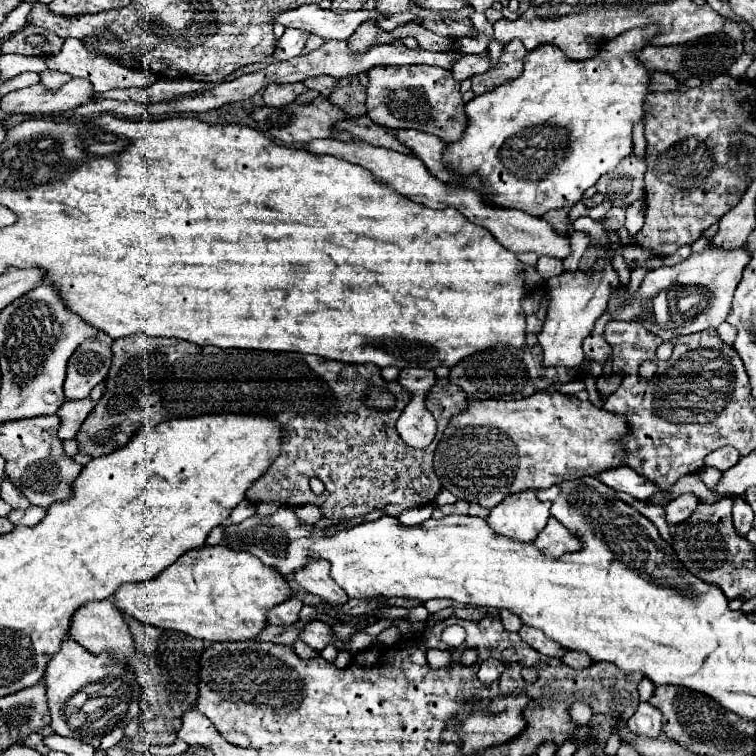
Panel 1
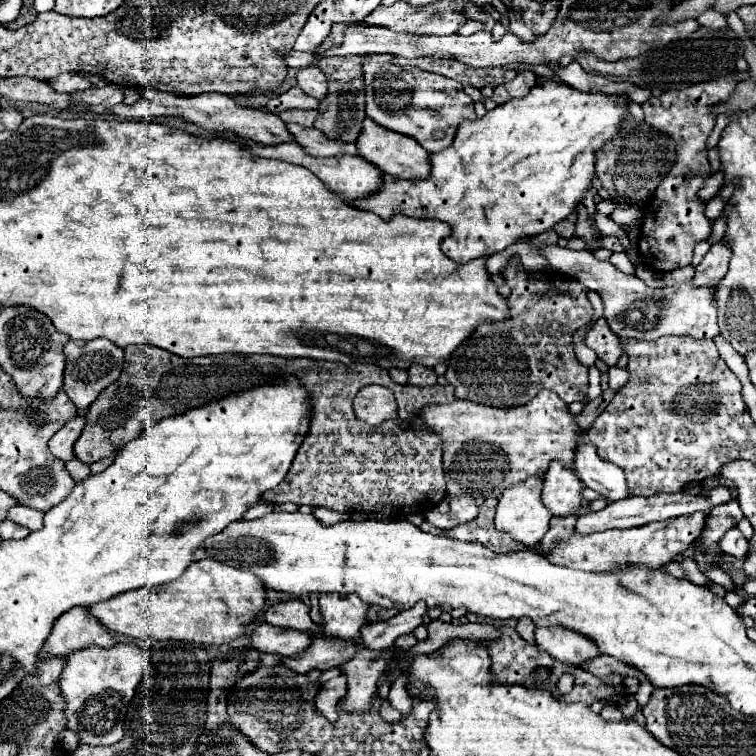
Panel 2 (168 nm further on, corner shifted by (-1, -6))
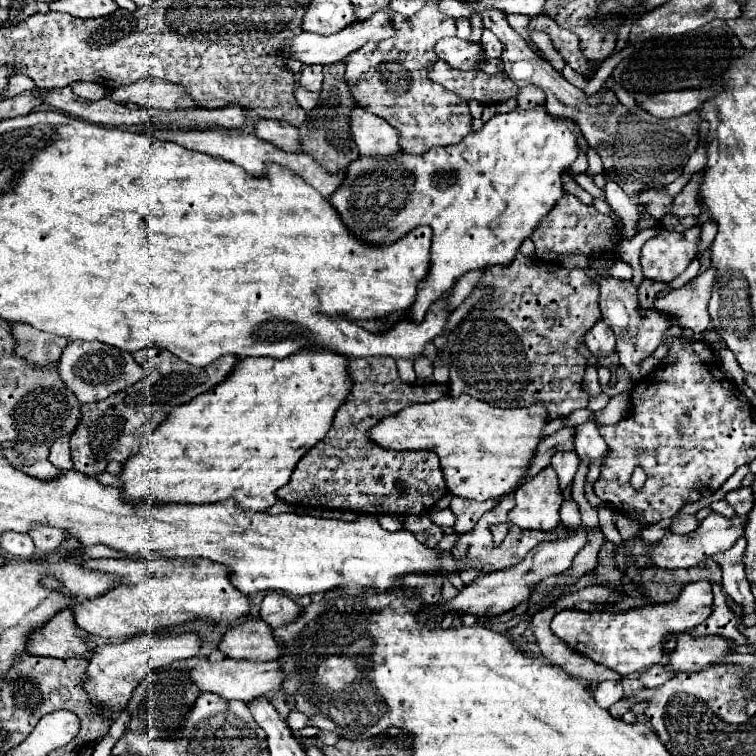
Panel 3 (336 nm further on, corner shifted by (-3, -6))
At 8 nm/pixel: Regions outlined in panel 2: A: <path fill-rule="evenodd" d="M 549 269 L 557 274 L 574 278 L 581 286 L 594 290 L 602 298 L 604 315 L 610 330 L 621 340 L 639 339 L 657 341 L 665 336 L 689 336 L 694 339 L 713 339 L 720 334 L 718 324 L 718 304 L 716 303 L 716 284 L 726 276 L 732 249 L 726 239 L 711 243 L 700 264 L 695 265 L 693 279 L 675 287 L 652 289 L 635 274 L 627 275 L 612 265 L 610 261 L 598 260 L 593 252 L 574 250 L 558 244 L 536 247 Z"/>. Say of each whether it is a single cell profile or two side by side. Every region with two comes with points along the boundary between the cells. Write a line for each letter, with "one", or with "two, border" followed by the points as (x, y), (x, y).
A: two, border (691, 281), (695, 286), (715, 285)

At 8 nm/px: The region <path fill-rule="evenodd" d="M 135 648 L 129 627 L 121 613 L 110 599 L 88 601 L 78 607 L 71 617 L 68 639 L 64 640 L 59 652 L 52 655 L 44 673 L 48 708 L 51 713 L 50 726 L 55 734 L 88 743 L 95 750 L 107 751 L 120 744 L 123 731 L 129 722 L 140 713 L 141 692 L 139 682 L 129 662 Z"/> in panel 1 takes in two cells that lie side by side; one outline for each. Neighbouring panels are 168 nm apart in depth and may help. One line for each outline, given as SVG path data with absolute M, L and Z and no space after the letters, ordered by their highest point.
M110 599L88 601L87 604L79 606L77 612L71 617L68 638L93 654L110 653L123 666L129 665L135 652L133 638L125 622L124 613L121 613Z
M70 638L47 663L44 682L55 734L91 744L95 750L120 744L125 727L140 713L140 686L131 665L121 665L107 652L93 654Z

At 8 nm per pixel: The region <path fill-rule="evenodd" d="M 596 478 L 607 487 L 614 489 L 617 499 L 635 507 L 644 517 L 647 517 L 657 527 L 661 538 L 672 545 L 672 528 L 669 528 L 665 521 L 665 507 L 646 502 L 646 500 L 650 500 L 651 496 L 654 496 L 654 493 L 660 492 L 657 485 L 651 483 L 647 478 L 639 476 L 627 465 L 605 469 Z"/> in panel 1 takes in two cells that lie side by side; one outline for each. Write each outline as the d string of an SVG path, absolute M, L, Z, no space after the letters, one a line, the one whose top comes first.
M618 465L618 467L605 469L596 478L607 487L614 489L614 491L627 493L633 499L643 502L650 500L654 493L660 492L657 485L651 483L647 478L639 476L634 469L627 465Z
M616 492L617 499L622 500L628 505L635 507L644 517L647 517L653 525L659 530L659 535L664 541L673 543L672 528L669 528L667 522L665 521L665 507L661 505L651 505L650 503L639 501L638 499L633 499L630 495L623 492Z

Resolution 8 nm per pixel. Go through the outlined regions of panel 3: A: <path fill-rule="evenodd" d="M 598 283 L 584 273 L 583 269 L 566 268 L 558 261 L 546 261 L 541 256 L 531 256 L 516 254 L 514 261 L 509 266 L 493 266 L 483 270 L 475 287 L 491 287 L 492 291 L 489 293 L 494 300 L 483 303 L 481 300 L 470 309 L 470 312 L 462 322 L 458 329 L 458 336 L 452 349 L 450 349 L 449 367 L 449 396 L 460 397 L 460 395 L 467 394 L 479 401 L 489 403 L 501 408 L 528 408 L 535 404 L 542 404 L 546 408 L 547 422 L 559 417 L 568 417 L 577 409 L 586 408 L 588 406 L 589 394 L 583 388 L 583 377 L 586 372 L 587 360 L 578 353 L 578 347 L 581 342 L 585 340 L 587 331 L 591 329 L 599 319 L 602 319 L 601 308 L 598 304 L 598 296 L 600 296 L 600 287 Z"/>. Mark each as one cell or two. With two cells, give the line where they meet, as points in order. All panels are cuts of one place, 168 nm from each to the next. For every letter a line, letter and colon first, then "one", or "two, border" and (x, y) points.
A: one

